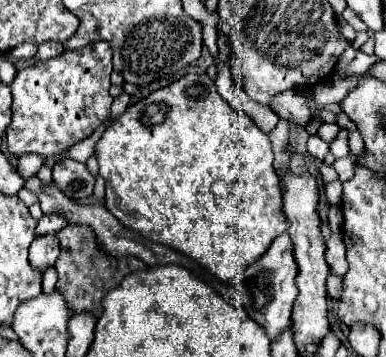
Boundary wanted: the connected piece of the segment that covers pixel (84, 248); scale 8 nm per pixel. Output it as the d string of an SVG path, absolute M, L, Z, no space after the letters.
M68 225L62 231L58 231L56 237L60 241L60 257L56 261L56 289L66 297L66 301L70 301L70 309L74 309L74 313L88 311L94 317L98 317L102 313L102 297L110 289L118 287L126 275L144 269L144 263L136 257L116 259L98 251L94 231L86 225Z

